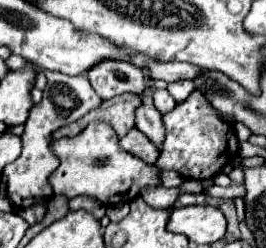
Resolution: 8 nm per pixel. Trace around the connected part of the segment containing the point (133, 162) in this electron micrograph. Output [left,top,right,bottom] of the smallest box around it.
[48,121,162,205]

